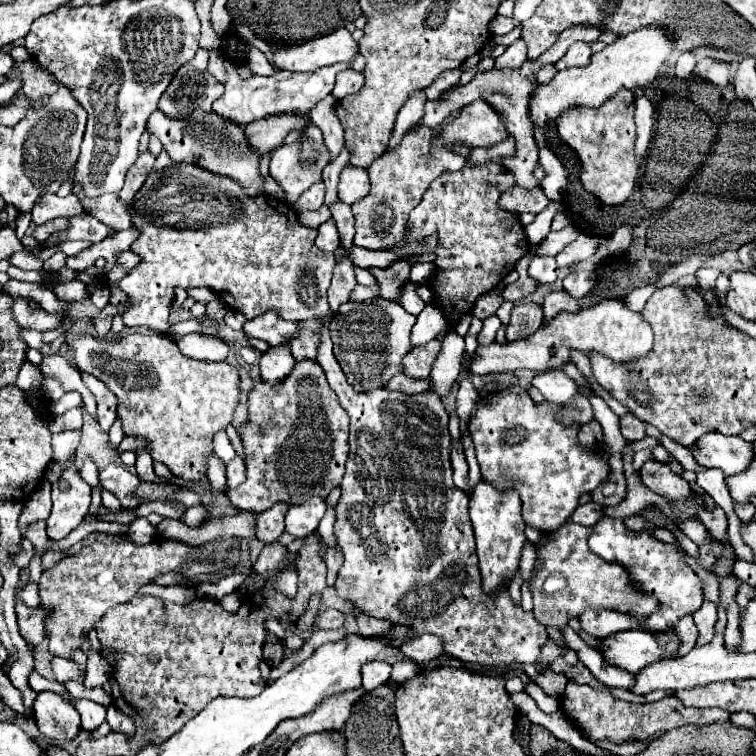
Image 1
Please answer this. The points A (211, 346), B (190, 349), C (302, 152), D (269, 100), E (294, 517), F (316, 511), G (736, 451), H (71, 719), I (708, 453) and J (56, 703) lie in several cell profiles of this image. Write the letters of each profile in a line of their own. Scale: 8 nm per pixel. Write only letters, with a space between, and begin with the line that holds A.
A B
C
D
E F
G I
H J

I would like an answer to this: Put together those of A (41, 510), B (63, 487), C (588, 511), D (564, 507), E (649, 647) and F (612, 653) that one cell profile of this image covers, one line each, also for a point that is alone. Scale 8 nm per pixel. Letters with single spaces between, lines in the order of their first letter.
A
B
C
D
E F

